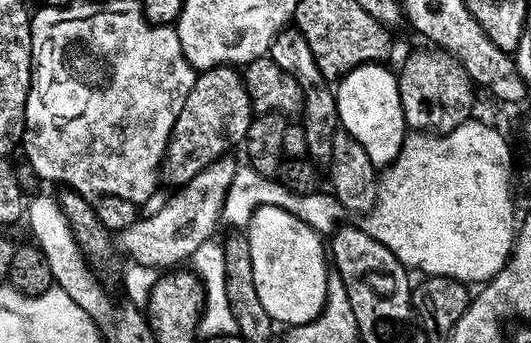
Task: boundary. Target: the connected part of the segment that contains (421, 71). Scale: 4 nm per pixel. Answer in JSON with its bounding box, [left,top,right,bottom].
[396,49,474,135]

